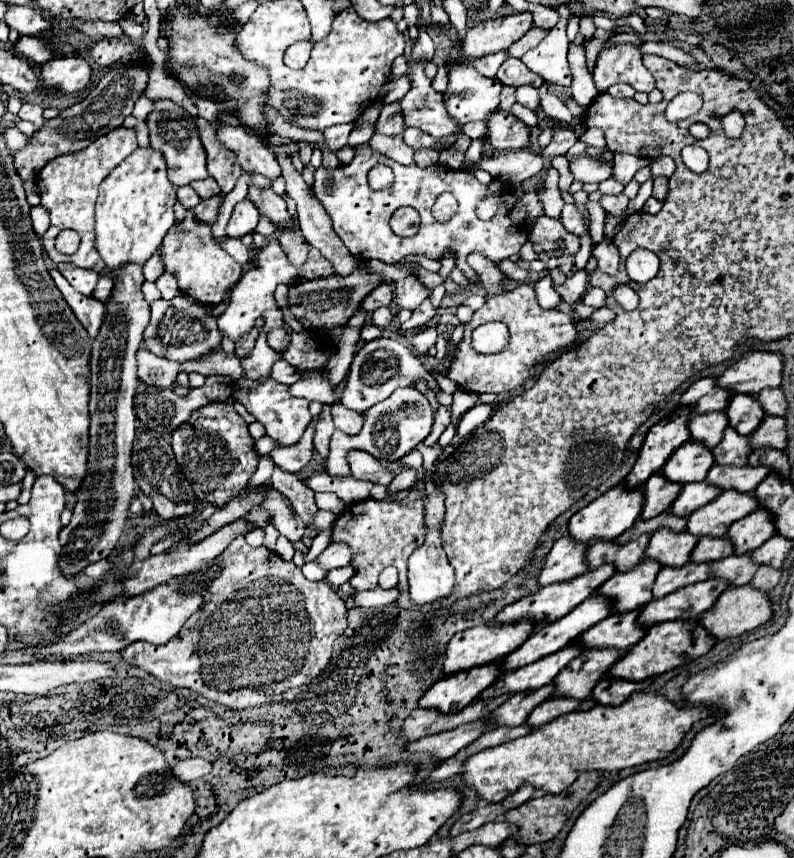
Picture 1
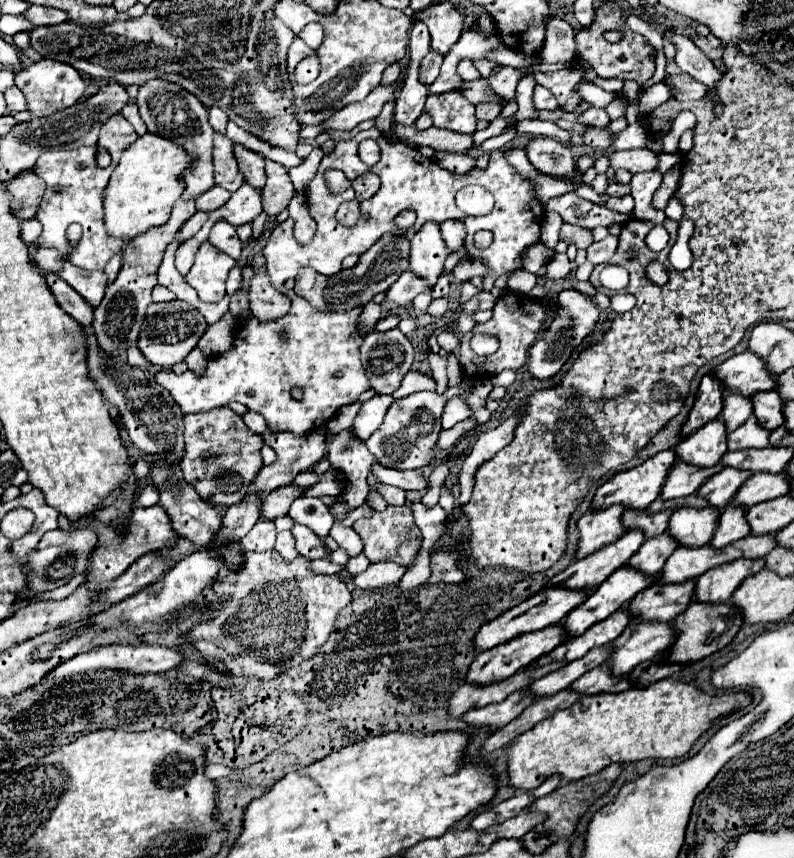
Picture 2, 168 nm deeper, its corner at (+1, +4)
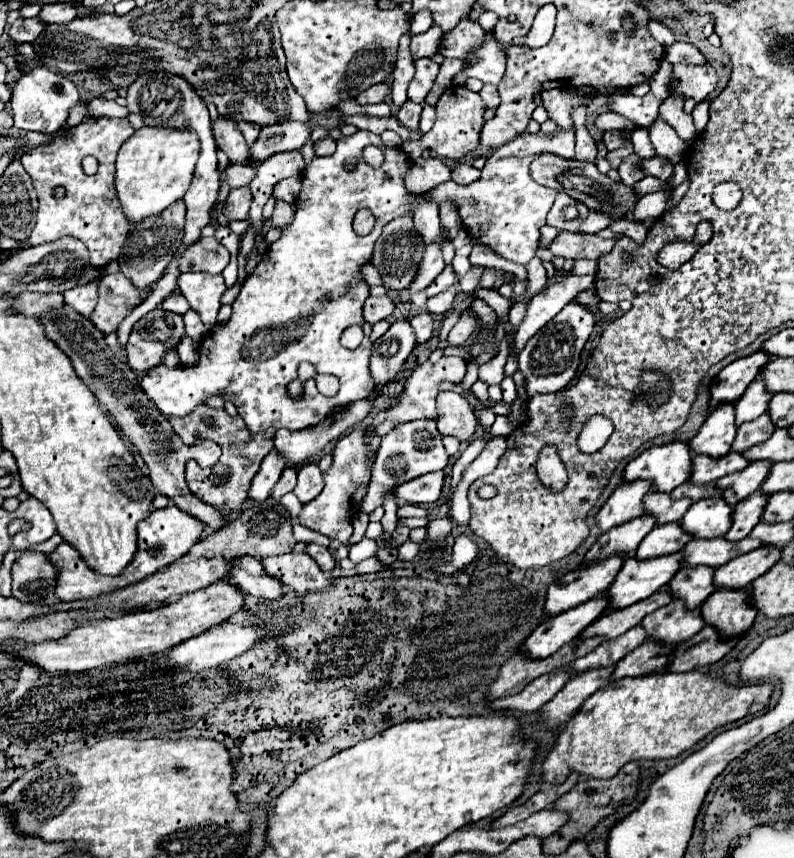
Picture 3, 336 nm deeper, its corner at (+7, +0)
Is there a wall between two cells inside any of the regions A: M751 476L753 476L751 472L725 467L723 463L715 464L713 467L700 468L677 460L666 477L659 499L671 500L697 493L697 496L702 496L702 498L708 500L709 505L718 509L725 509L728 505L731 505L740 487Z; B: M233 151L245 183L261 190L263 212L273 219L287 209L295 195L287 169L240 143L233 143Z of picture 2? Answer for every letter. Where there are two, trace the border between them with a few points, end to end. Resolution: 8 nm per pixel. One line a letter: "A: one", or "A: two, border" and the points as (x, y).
A: two, border (725, 467), (707, 479), (699, 487), (697, 493)
B: two, border (265, 159), (264, 173), (266, 180), (261, 189)

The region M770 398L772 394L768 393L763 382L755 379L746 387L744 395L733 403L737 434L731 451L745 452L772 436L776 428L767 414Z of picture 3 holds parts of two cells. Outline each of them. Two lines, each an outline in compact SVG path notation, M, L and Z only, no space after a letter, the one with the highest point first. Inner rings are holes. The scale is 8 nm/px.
M755 379L746 387L744 395L733 403L735 423L740 427L743 422L756 420L758 416L767 413L768 402L772 394L768 393L762 381Z
M767 413L758 416L756 420L751 420L751 422L743 422L740 427L737 427L737 434L732 442L731 451L741 453L753 446L762 444L769 440L774 430L776 428Z

